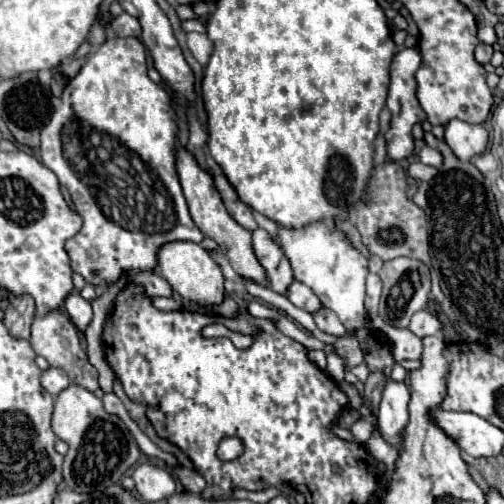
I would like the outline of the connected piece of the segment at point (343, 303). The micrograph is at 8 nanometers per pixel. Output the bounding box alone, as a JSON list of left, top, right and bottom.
[279,222,393,374]

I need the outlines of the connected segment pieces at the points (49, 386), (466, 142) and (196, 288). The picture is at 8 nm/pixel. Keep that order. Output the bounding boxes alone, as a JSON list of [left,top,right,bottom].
[[41,368,69,394],[445,118,487,162],[159,242,225,306]]

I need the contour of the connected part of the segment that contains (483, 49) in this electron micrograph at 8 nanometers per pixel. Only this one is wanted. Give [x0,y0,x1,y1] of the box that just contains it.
[475,44,493,64]

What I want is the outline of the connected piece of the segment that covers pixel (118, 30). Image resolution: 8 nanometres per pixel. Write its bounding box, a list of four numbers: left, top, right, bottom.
[111,12,141,38]

